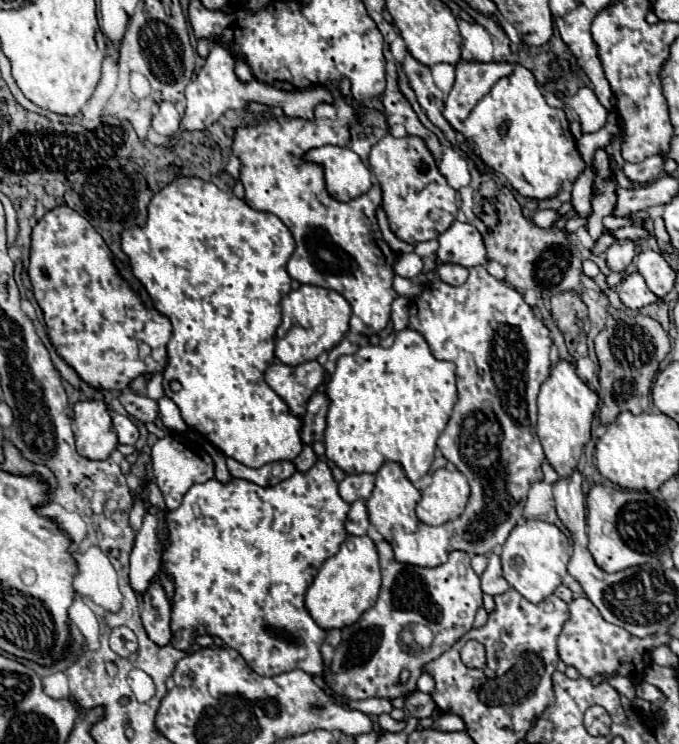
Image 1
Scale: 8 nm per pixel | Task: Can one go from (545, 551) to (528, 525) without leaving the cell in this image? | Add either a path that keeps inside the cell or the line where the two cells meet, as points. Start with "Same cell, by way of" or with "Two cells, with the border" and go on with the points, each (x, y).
Same cell, by way of (530, 543)

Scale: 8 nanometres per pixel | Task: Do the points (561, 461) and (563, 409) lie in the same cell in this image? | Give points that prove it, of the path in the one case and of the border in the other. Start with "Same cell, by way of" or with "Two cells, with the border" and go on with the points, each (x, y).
Same cell, by way of (566, 435)

